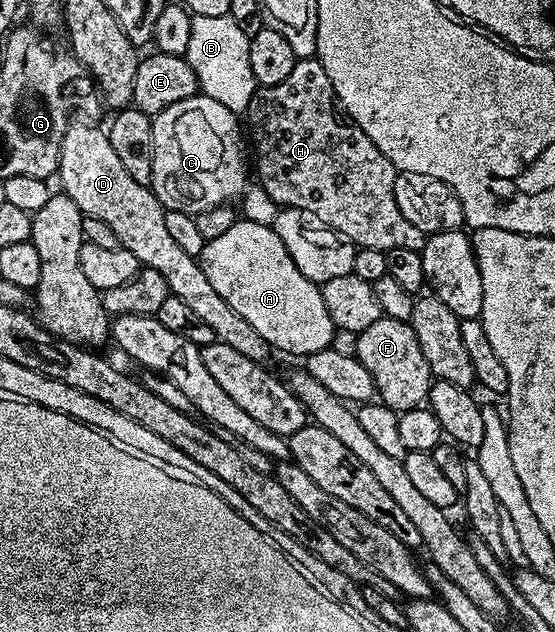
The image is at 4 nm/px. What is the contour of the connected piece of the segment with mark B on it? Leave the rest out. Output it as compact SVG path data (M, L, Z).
M193 16L186 60L195 71L198 89L214 98L227 109L238 114L248 111L251 98L258 83L251 74L249 37L245 35L230 16Z

